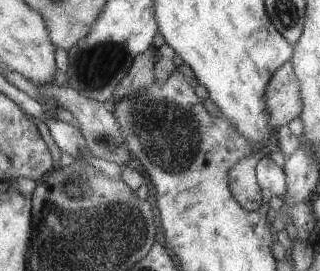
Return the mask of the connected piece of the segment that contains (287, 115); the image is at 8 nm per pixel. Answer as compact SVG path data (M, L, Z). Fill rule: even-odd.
M287 61L272 74L264 95L268 109L268 124L275 132L283 124L289 124L291 120L300 116L303 103L299 79L292 62Z

